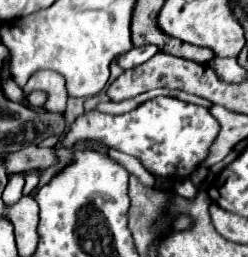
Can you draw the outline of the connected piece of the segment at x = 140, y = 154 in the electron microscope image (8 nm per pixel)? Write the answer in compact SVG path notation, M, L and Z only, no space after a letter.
M154 98L144 102L132 114L110 116L96 109L85 112L74 122L72 130L64 138L64 146L78 146L88 140L106 144L108 148L118 148L124 154L140 158L146 170L166 178L186 178L192 170L208 156L208 148L220 126L208 112L208 108L180 102L176 98Z

